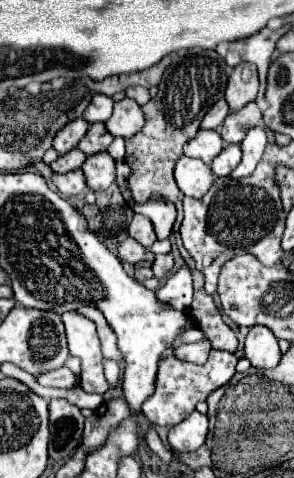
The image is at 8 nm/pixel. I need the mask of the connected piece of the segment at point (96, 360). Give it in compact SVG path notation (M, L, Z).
M77 312L63 314L71 356L81 360L81 388L85 392L107 392L109 384L103 376L103 356L95 324Z

